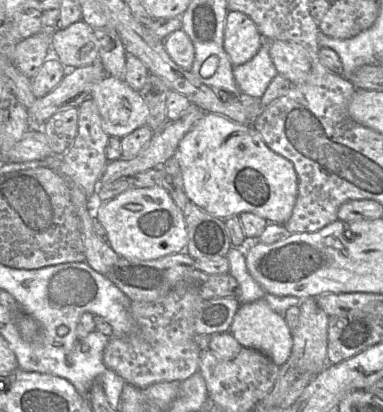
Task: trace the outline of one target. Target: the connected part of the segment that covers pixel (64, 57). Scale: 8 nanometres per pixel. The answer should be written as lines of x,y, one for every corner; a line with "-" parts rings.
82,20
65,29
55,29
51,45
58,61
74,68
91,65
99,56
99,43
90,26

